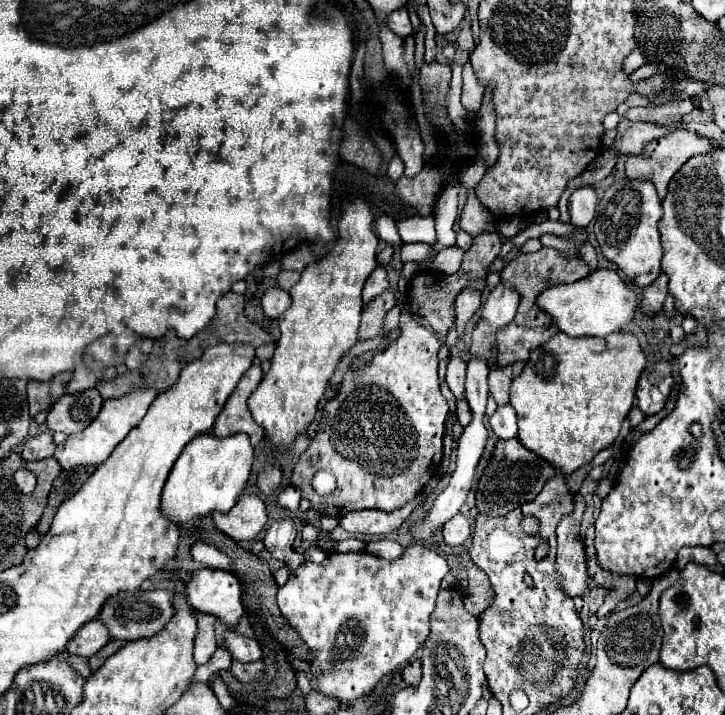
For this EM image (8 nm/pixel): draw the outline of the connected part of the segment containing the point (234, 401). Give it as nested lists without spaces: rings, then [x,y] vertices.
[[[252,365],[236,385],[234,393],[228,397],[224,409],[220,411],[212,433],[216,437],[228,437],[234,433],[246,433],[250,437],[250,443],[256,447],[264,441],[264,429],[254,423],[250,411],[248,411],[248,397],[250,393],[260,385],[262,381],[262,369],[260,365]]]

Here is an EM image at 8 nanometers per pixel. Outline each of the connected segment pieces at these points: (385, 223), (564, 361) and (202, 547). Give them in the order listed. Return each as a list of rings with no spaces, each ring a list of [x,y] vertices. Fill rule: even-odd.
[[[382,215],[378,221],[376,221],[376,233],[380,239],[384,239],[386,243],[392,243],[396,249],[402,245],[402,239],[398,235],[398,229],[396,229],[396,223],[394,219],[390,219],[388,215]]]
[[[618,331],[604,339],[598,337],[568,337],[556,333],[548,343],[530,353],[522,375],[514,379],[510,391],[510,405],[514,403],[518,417],[518,439],[520,443],[550,461],[558,471],[570,475],[582,465],[588,465],[592,457],[610,447],[620,433],[622,421],[632,409],[636,385],[646,367],[646,355],[640,349],[638,339],[632,333]]]
[[[196,543],[196,545],[192,547],[192,555],[194,555],[196,561],[202,561],[202,563],[206,563],[206,565],[212,567],[212,569],[226,569],[226,571],[232,571],[230,559],[228,559],[224,553],[220,553],[216,547],[212,547],[212,545]]]

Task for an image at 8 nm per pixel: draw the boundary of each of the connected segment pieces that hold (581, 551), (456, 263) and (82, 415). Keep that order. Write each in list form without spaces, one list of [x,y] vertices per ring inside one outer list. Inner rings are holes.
[[[582,495],[576,497],[572,515],[566,515],[558,527],[558,555],[556,555],[556,579],[560,589],[568,597],[584,597],[592,591],[588,565],[586,565],[586,545],[580,535],[580,519],[584,513]]]
[[[446,247],[434,255],[432,269],[438,273],[444,273],[444,275],[454,275],[460,269],[462,255],[464,255],[464,251],[460,247]]]
[[[88,389],[74,395],[64,395],[54,403],[48,413],[48,427],[66,435],[82,433],[102,407],[102,397],[96,389]]]

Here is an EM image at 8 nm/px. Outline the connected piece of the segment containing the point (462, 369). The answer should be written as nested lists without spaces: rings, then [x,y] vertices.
[[[450,355],[446,367],[446,383],[456,397],[464,397],[464,373],[466,373],[466,361],[458,355]]]

